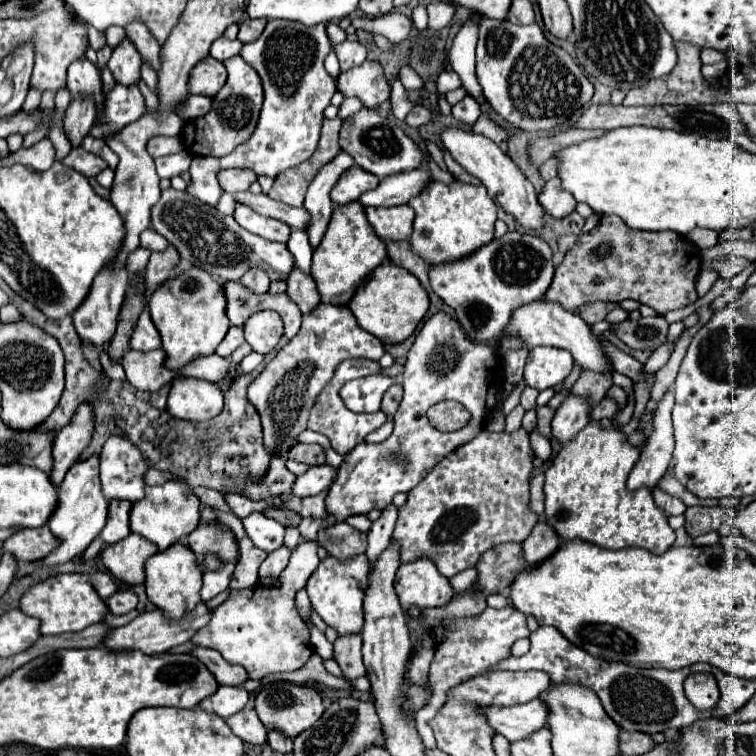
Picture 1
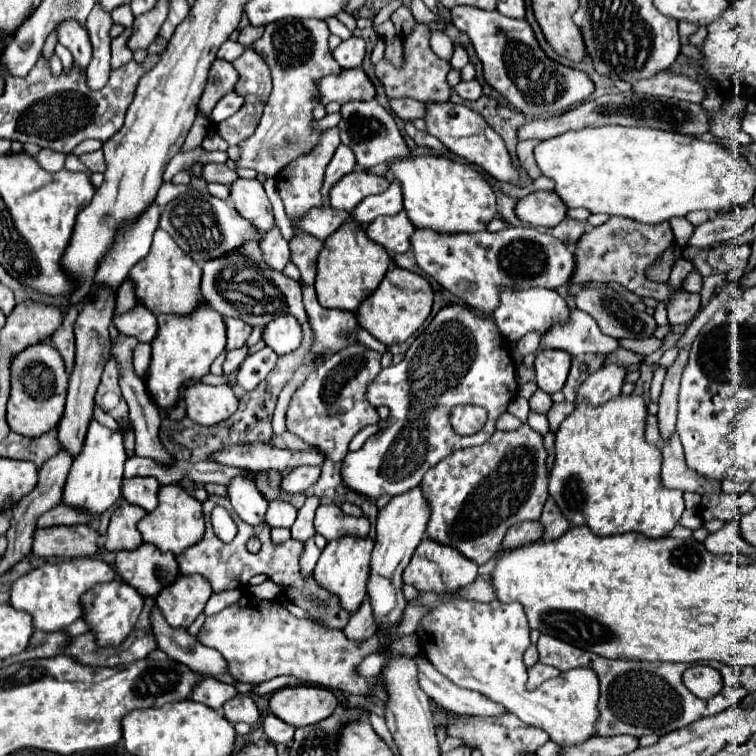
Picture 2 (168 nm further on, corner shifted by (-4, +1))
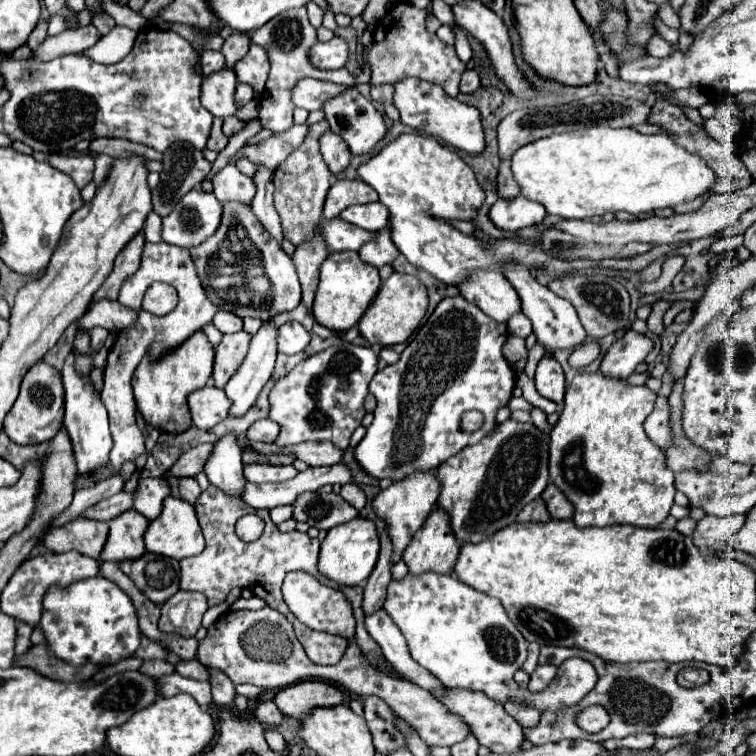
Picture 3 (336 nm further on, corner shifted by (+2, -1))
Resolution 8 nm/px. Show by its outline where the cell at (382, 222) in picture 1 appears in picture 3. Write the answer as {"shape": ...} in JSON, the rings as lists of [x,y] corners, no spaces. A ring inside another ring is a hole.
{"shape":[[[382,228],[376,234],[376,242],[368,242],[368,246],[360,248],[360,258],[366,264],[372,264],[376,268],[382,268],[384,264],[392,264],[398,258],[396,246],[392,246],[392,240],[388,238],[388,228]]]}

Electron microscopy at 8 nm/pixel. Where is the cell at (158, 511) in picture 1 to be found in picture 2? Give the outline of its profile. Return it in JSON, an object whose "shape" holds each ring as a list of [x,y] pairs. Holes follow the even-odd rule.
{"shape":[[[168,484],[160,488],[158,494],[158,508],[144,516],[144,520],[138,522],[138,530],[142,534],[142,540],[148,544],[154,544],[162,552],[182,554],[186,548],[198,544],[204,536],[204,518],[202,518],[202,504],[190,496],[184,488],[178,484]]]}

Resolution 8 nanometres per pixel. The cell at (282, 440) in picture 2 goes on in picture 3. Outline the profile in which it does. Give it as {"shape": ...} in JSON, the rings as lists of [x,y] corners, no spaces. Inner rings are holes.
{"shape":[[[264,418],[264,420],[258,420],[258,422],[254,422],[250,426],[246,438],[258,440],[258,442],[276,442],[278,434],[280,434],[280,426],[276,422],[272,422],[272,420]]]}

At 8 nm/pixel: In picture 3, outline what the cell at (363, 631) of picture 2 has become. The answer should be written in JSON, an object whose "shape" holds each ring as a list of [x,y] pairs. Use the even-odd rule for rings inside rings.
{"shape":[[[384,532],[382,540],[380,540],[380,556],[378,562],[370,574],[370,578],[366,580],[366,588],[364,588],[364,600],[362,600],[362,610],[364,614],[374,614],[376,610],[382,608],[384,598],[386,598],[386,588],[390,582],[390,554],[392,554],[392,544],[388,542],[388,536]]]}

